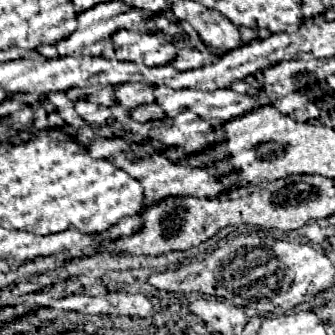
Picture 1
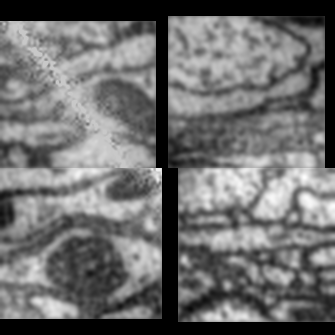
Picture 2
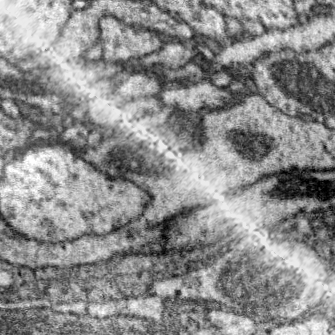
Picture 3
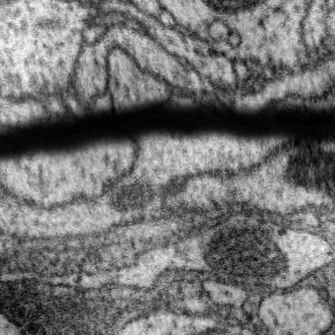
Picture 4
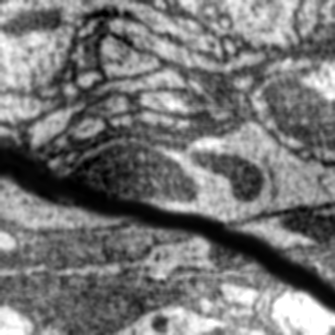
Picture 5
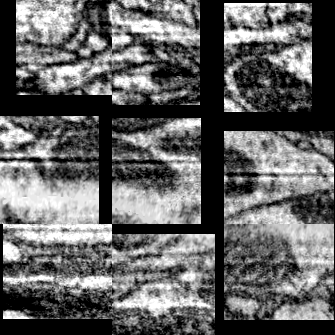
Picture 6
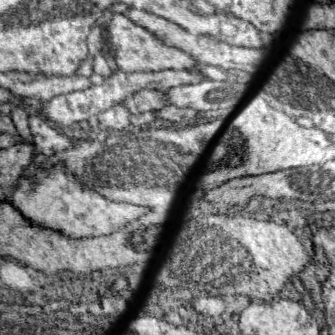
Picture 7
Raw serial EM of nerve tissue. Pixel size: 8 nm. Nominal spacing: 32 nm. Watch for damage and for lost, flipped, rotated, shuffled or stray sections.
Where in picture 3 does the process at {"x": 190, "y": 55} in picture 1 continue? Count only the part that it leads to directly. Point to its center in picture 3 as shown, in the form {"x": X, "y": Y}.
{"x": 173, "y": 54}

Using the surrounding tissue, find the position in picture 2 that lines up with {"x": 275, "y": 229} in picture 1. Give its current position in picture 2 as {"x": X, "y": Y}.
{"x": 110, "y": 222}

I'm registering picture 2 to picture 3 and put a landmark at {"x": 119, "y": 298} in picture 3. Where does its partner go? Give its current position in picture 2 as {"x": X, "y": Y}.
{"x": 275, "y": 149}

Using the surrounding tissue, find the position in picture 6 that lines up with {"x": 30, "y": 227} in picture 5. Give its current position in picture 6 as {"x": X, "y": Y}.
{"x": 32, "y": 241}

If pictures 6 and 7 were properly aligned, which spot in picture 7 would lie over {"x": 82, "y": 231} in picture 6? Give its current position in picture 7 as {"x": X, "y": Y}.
{"x": 86, "y": 256}

